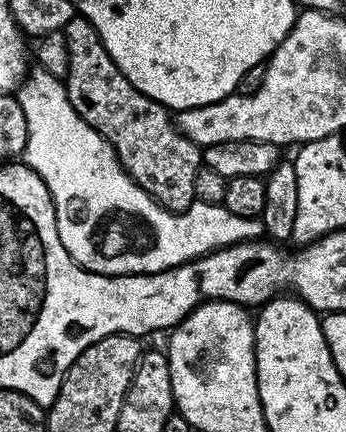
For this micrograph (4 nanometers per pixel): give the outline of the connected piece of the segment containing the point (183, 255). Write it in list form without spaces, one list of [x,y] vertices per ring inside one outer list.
[[[34,67],[26,74],[26,80],[17,90],[16,96],[20,107],[24,107],[24,115],[28,119],[28,143],[24,154],[24,164],[36,171],[40,179],[48,187],[52,195],[52,203],[56,211],[56,227],[60,231],[60,243],[72,255],[76,264],[91,273],[107,275],[145,275],[159,273],[182,265],[185,261],[194,261],[205,253],[224,245],[235,245],[241,241],[256,241],[263,236],[261,222],[240,219],[240,215],[232,215],[222,205],[189,205],[183,213],[173,213],[144,192],[124,171],[114,148],[88,127],[80,115],[72,107],[66,94],[63,78],[48,75],[40,67]]]

